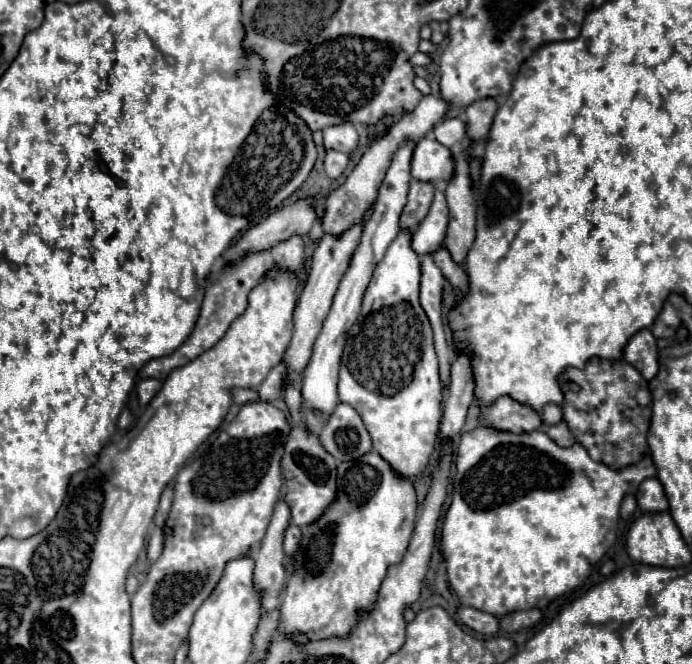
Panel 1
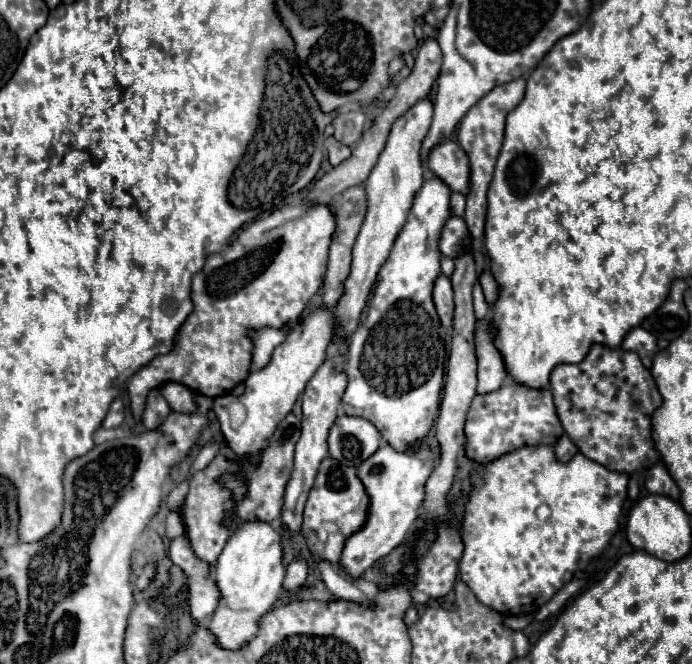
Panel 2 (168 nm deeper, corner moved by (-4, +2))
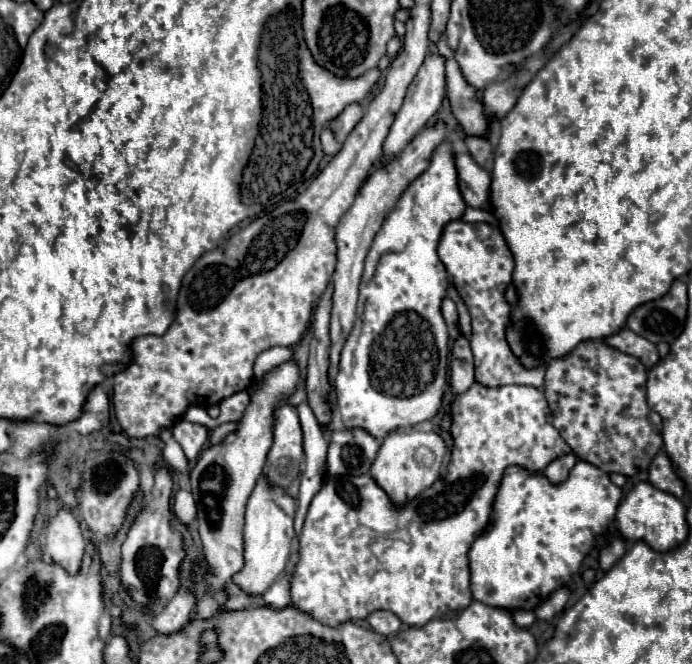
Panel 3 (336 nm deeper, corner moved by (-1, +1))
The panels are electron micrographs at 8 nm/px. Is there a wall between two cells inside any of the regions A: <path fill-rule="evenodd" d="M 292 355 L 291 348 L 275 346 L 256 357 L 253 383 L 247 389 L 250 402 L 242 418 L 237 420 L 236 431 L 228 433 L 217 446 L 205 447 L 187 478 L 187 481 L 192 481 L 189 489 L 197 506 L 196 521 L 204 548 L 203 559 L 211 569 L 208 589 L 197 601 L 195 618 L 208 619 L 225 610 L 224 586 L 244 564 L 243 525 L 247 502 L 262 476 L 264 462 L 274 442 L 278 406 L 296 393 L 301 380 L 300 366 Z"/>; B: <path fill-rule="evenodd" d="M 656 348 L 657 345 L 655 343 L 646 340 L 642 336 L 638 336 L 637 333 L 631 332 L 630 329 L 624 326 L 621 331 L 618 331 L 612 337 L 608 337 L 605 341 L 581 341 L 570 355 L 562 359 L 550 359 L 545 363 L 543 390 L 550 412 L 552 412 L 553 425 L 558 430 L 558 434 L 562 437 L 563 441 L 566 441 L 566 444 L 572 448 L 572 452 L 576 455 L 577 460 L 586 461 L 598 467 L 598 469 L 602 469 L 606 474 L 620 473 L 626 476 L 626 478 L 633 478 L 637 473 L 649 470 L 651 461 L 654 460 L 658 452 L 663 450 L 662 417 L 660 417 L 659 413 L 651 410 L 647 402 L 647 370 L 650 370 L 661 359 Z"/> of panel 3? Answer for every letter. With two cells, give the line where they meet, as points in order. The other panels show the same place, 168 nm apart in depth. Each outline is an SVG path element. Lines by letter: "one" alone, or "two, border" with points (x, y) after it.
A: two, border (291, 358), (272, 367), (259, 379), (254, 378)
B: two, border (604, 342), (635, 356), (647, 369)

